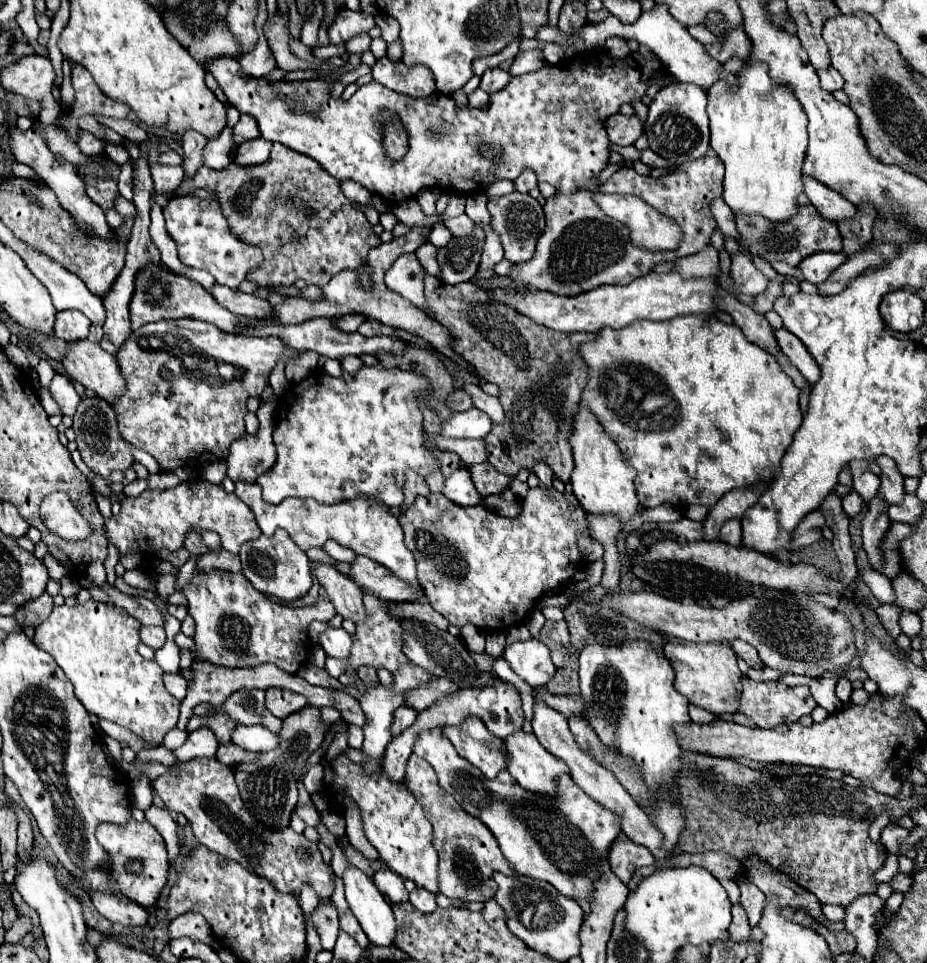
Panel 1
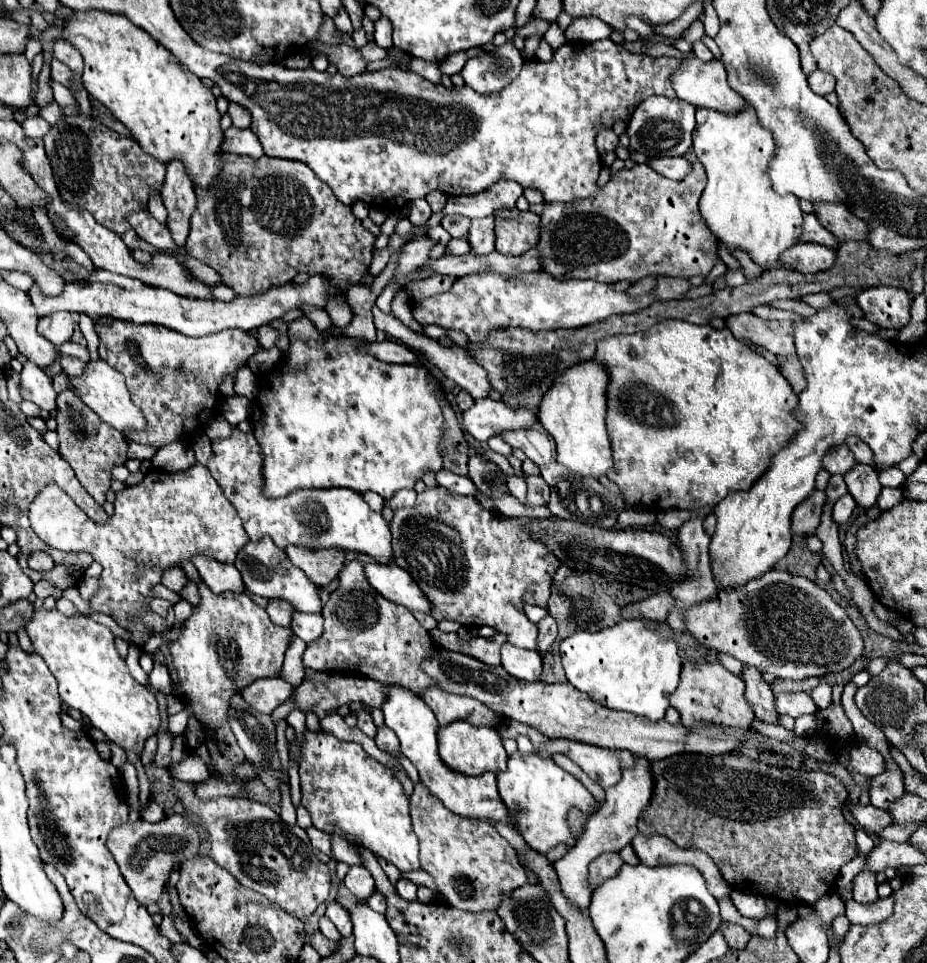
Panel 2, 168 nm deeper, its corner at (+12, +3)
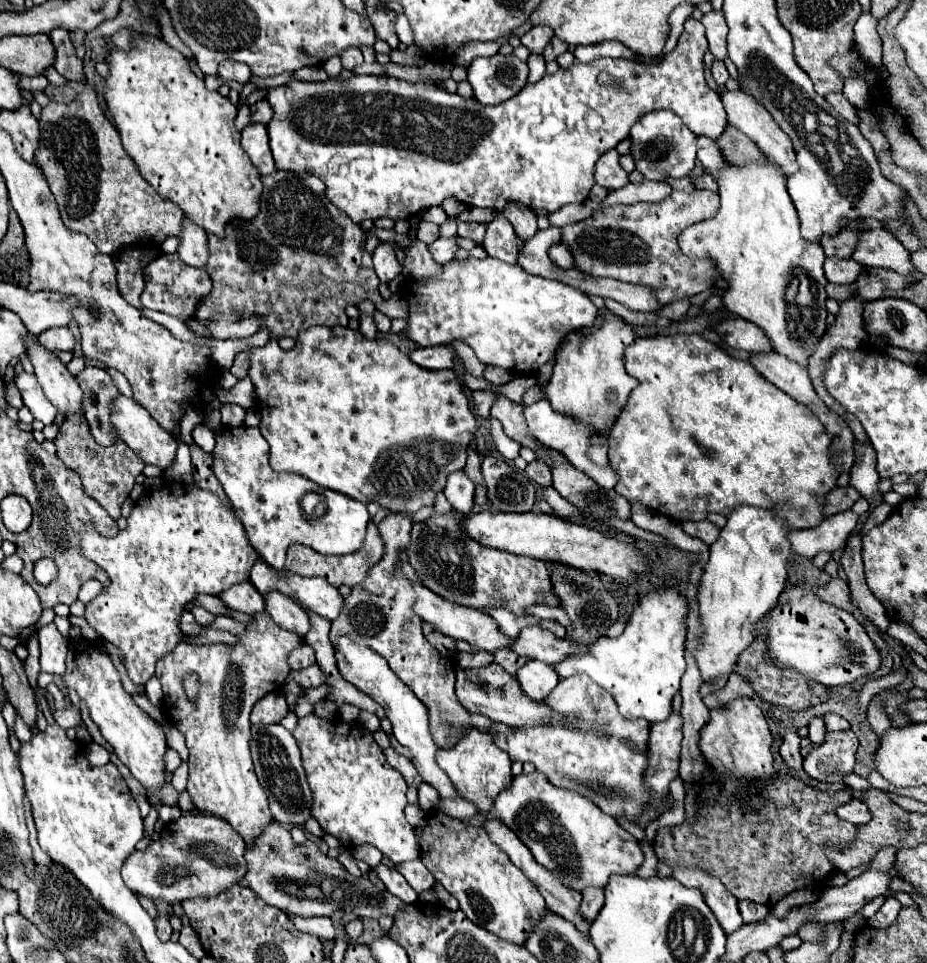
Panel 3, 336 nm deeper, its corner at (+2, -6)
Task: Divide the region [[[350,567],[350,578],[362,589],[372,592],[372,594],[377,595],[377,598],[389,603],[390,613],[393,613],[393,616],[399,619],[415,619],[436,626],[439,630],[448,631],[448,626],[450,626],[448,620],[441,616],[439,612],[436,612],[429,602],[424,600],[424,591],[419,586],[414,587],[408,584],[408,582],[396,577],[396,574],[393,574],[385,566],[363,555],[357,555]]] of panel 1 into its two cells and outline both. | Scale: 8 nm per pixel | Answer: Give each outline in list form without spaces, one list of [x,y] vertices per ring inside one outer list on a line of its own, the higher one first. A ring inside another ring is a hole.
[[[357,555],[350,567],[350,578],[359,587],[387,603],[417,602],[424,599],[424,591],[419,586],[408,584],[385,566],[363,555]]]
[[[426,600],[417,602],[389,603],[390,613],[399,619],[415,619],[436,626],[439,630],[448,631],[448,620],[436,612]]]

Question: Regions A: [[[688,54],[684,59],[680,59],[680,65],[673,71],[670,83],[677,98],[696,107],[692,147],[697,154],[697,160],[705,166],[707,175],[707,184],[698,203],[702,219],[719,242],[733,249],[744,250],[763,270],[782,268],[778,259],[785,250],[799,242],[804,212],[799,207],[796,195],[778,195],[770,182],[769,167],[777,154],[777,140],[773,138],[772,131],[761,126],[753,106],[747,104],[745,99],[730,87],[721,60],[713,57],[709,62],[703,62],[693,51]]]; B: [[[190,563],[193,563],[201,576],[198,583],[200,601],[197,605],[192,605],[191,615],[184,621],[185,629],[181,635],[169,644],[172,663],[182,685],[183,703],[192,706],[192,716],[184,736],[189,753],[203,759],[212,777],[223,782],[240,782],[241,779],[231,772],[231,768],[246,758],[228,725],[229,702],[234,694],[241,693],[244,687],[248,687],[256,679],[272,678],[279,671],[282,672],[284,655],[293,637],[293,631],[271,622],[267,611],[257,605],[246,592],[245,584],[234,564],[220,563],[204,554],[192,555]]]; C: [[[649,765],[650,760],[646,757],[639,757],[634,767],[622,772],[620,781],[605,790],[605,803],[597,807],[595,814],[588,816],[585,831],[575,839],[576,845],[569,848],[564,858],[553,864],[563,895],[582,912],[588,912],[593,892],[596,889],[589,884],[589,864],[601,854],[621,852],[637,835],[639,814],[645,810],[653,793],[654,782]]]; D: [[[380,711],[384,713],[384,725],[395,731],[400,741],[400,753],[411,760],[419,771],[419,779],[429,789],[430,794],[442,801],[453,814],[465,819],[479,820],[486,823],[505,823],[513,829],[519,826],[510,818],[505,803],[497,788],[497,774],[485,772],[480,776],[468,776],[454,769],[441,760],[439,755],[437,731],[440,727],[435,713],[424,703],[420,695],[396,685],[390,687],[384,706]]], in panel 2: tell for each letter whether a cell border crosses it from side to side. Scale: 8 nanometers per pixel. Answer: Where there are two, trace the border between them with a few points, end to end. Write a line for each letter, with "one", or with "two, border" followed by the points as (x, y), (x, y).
A: two, border (748, 104), (733, 113), (704, 106), (696, 108)
B: two, border (201, 579), (210, 590), (216, 593), (223, 593), (225, 591), (245, 592)
C: one
D: one

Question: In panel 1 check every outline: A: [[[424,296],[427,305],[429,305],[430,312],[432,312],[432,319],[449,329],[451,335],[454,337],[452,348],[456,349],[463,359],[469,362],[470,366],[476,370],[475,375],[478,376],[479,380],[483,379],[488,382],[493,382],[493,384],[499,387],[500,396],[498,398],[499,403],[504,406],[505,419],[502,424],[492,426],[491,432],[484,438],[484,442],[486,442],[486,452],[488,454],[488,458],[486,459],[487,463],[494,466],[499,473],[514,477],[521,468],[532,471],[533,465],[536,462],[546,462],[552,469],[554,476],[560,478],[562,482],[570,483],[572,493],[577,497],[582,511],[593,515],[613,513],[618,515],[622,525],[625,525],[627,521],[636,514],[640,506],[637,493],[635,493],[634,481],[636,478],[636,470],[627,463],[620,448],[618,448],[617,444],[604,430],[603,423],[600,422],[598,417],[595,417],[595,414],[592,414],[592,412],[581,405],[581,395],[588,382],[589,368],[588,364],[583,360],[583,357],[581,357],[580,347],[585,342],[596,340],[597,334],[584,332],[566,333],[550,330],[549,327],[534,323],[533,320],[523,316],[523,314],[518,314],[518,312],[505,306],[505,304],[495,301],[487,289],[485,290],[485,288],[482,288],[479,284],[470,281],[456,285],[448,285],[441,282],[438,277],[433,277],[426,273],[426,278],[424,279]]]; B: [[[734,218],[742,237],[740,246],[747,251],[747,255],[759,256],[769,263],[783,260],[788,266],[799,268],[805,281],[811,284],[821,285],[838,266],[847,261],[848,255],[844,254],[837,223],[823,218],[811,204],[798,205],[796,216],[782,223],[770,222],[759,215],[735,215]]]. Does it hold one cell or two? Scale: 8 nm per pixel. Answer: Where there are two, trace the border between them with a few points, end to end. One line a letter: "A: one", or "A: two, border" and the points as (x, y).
A: two, border (580, 404), (573, 413), (571, 431), (567, 436), (573, 462), (570, 482)
B: two, border (842, 250), (815, 251), (803, 257), (796, 267)

